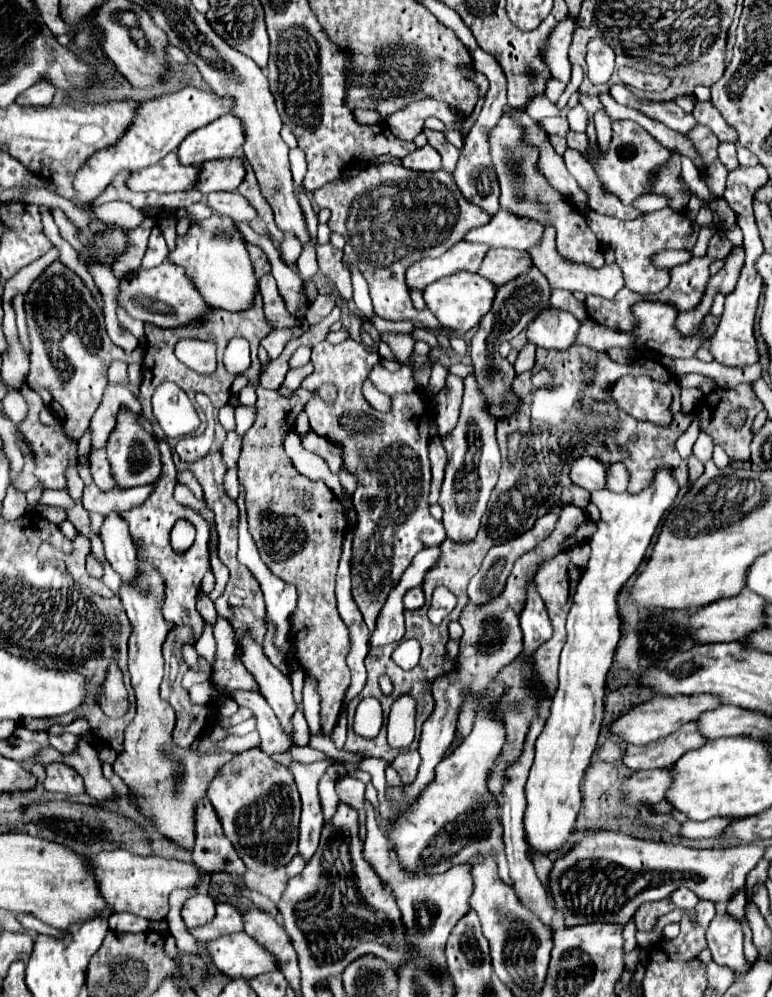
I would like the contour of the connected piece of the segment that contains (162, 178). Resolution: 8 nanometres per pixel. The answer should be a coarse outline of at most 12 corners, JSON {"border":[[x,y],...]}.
{"border":[[176,152],[130,174],[132,192],[192,190],[198,168],[182,166]]}

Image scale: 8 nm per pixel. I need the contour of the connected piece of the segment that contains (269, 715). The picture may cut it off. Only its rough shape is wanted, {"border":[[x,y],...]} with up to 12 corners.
{"border":[[208,682],[238,706],[258,718],[256,726],[266,754],[286,752],[292,742],[282,732],[278,718],[262,694],[250,690],[226,690]]}

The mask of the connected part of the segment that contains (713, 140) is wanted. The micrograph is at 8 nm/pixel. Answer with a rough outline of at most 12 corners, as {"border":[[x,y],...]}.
{"border":[[706,126],[686,134],[706,166],[718,156],[720,140]]}

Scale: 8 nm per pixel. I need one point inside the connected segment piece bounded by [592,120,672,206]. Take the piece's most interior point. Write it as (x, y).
(634, 154)

